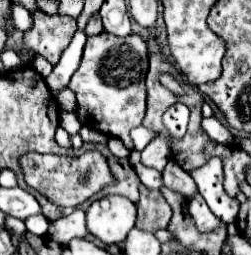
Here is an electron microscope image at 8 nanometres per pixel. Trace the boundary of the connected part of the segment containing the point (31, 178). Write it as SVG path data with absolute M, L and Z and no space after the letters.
M87 151L81 157L59 157L59 155L41 155L25 153L19 157L19 165L25 177L25 183L37 193L45 195L51 203L61 207L79 207L107 183L113 183L107 161L99 151Z

